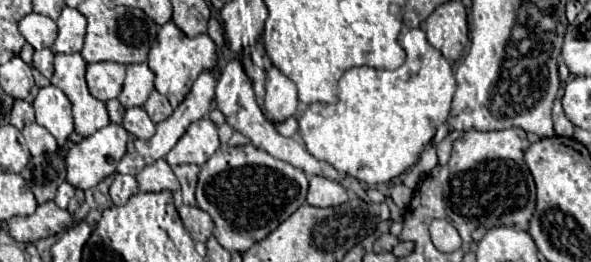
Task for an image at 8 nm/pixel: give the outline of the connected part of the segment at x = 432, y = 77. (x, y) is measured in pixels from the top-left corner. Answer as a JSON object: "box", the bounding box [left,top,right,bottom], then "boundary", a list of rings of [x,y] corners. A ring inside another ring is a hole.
{"box":[298,28,458,186],"boundary":[[[414,28],[402,34],[400,46],[406,52],[404,66],[396,70],[378,70],[370,66],[350,68],[340,78],[340,98],[334,106],[316,102],[310,104],[302,116],[298,116],[298,130],[310,154],[322,162],[332,164],[338,172],[366,182],[368,186],[386,184],[418,162],[420,154],[434,138],[436,128],[446,122],[452,96],[458,88],[450,62],[426,40],[426,32],[422,28]]]}

